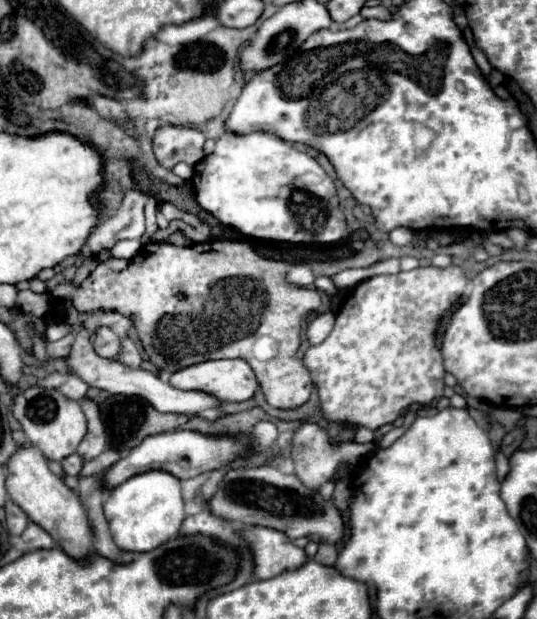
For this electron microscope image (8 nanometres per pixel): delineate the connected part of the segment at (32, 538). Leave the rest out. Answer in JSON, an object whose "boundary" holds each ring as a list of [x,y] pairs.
{"boundary":[[[29,522],[27,530],[25,530],[25,534],[21,534],[21,538],[23,538],[25,544],[29,544],[29,550],[53,548],[53,546],[55,546],[53,538],[51,538],[45,530],[41,530],[41,526],[37,526],[37,524],[33,524],[33,522]]]}

